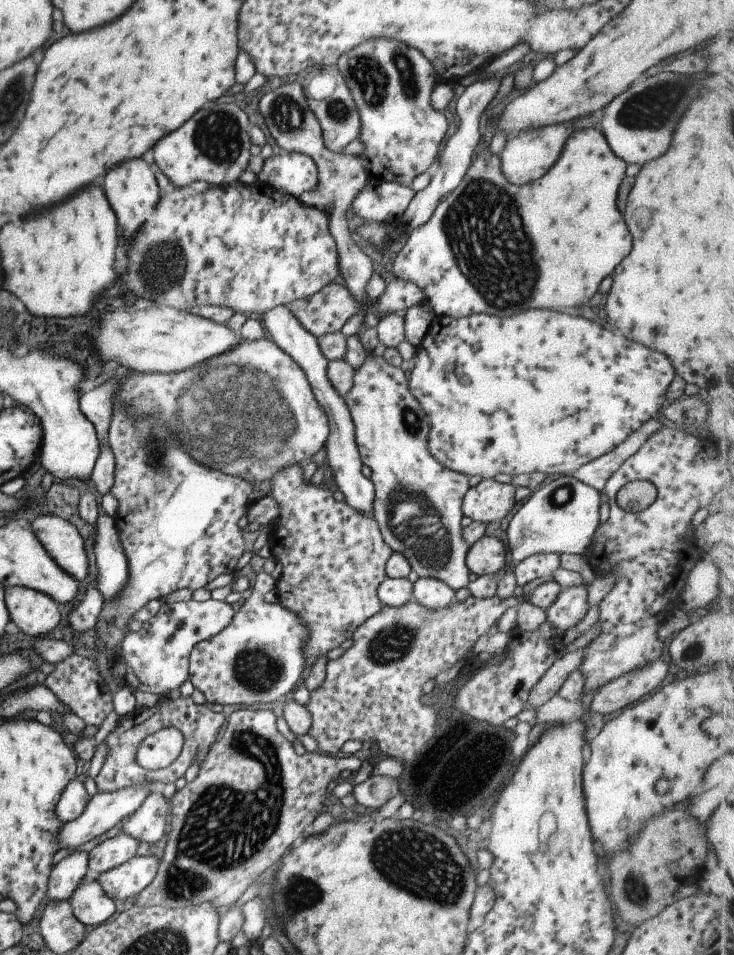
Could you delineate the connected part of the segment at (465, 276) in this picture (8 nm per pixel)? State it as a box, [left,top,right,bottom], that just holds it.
[392,128,632,319]

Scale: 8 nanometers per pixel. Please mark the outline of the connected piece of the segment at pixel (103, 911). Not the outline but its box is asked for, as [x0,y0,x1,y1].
[69,874,116,928]

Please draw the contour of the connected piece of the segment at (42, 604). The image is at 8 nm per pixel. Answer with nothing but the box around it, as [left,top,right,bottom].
[4,587,62,638]

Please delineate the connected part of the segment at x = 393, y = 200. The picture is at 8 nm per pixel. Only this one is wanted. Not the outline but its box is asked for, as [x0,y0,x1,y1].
[350,178,415,223]

